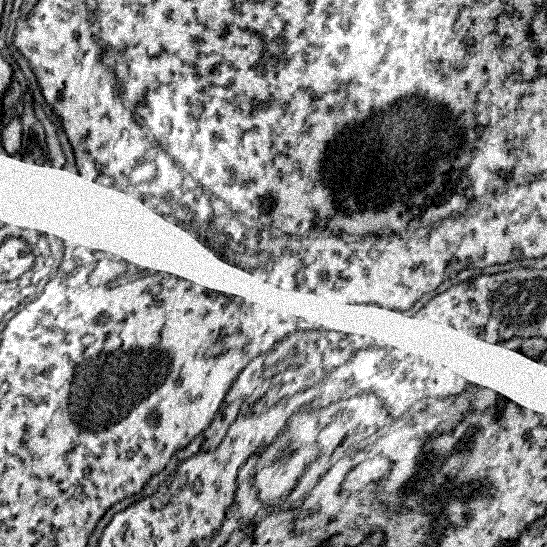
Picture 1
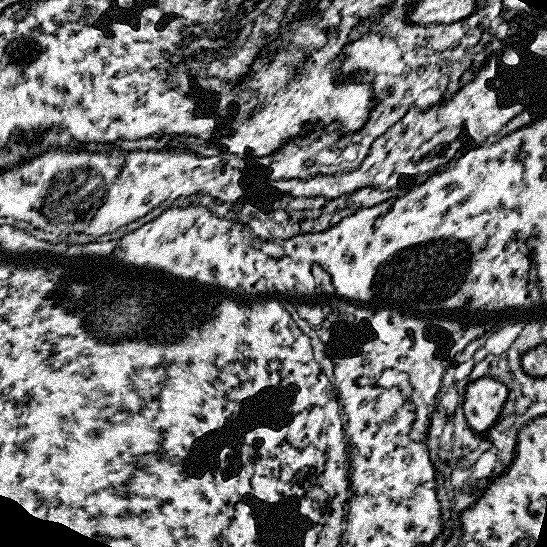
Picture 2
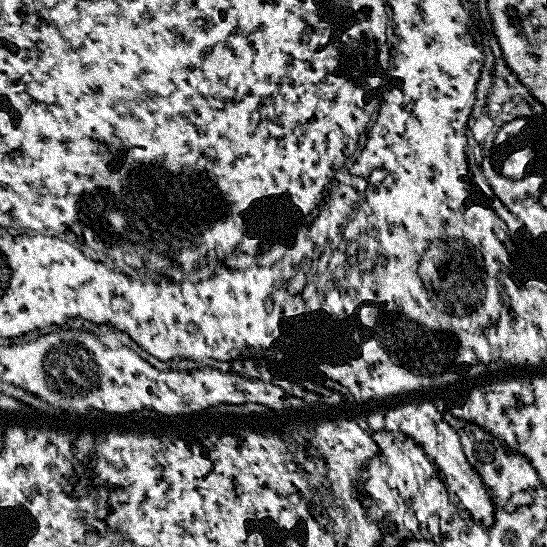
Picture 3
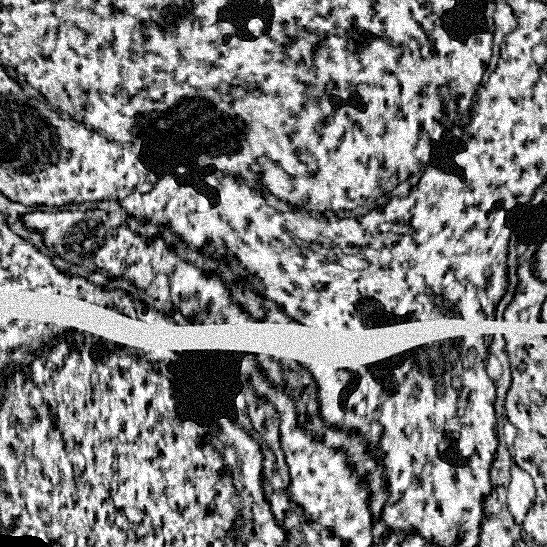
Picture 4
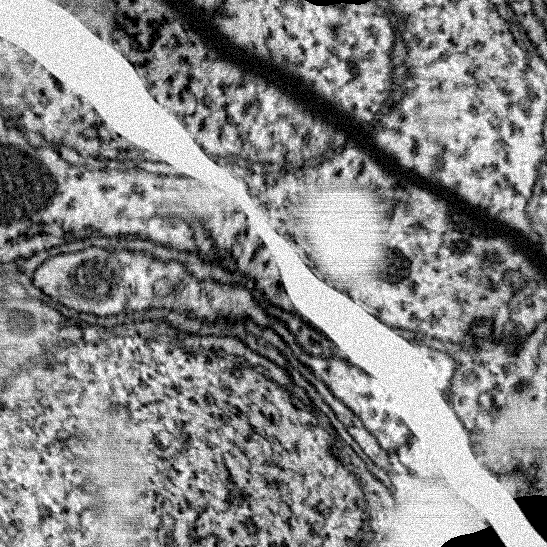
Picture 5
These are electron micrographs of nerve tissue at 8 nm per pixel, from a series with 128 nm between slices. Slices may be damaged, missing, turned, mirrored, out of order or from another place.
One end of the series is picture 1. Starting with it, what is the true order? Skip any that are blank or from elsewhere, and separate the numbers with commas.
1, 2, 3, 4, 5

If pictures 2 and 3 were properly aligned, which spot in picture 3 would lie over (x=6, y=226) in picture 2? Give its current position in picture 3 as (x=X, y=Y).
(x=3, y=338)

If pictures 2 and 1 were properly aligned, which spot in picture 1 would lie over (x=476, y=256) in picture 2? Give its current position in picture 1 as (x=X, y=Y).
(x=84, y=401)

